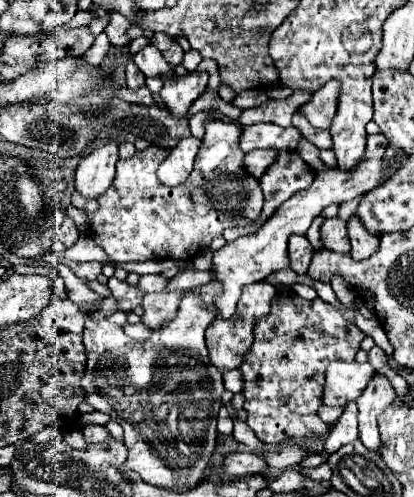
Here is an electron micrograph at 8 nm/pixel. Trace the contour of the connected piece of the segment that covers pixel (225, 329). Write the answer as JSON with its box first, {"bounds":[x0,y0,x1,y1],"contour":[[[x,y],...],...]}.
{"bounds":[205,282,276,372],"contour":[[[254,282],[254,284],[248,284],[246,288],[242,288],[242,296],[238,300],[238,310],[234,316],[222,320],[220,316],[216,316],[212,320],[212,324],[208,326],[205,332],[205,341],[210,352],[210,362],[218,368],[218,372],[228,372],[228,370],[236,370],[240,368],[244,356],[246,356],[246,350],[250,350],[250,344],[252,344],[252,332],[254,332],[254,326],[258,324],[258,320],[262,320],[264,316],[270,314],[270,308],[272,308],[272,300],[276,296],[276,288],[266,284],[266,282]]]}

